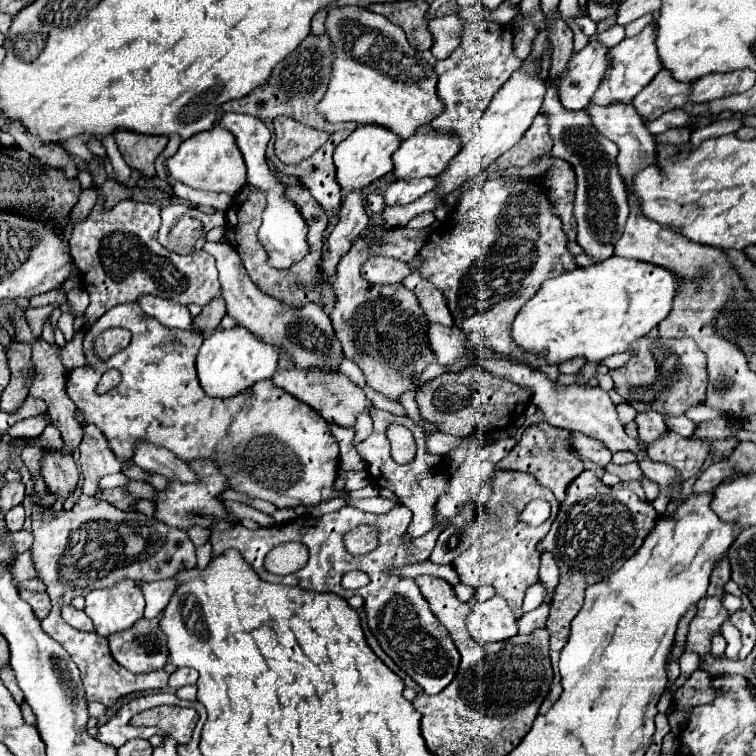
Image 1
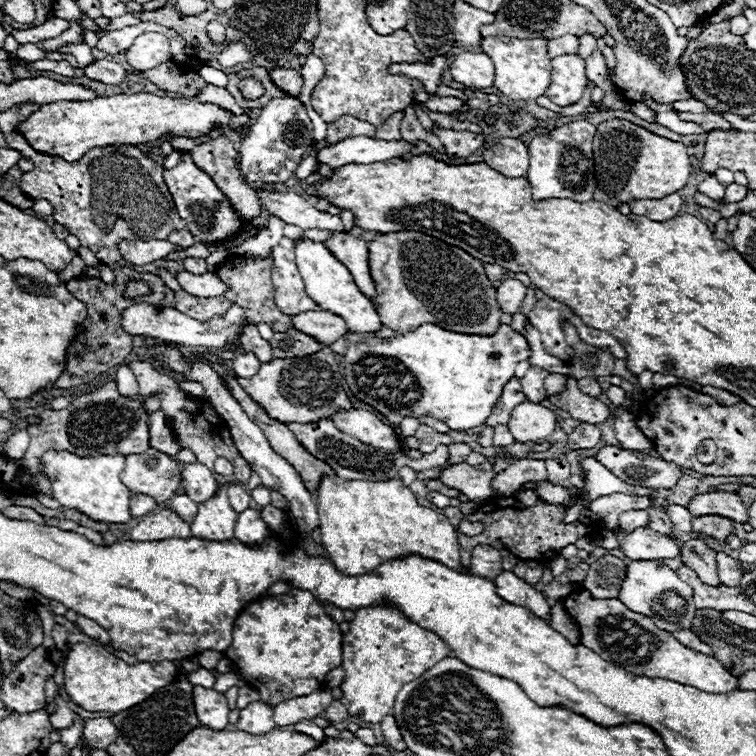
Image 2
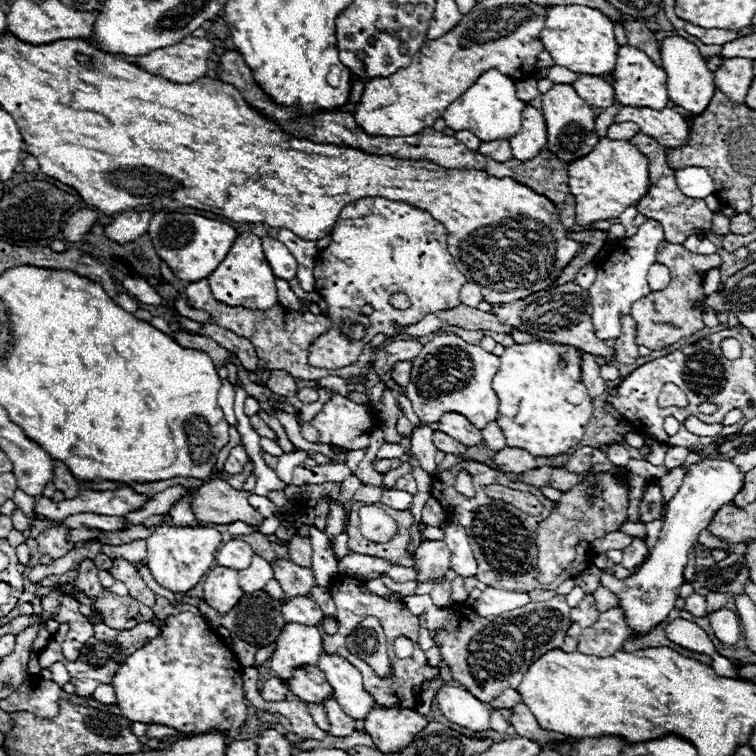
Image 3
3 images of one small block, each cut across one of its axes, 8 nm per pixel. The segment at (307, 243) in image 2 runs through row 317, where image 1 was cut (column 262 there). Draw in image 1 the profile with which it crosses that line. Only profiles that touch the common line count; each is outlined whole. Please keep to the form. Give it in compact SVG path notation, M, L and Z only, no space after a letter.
M236 324L230 330L216 330L204 338L204 344L196 360L198 380L200 386L210 396L218 396L218 398L236 396L254 382L270 378L278 368L278 358L280 358L280 348L274 348L272 344L258 340L252 332L248 332L248 328Z

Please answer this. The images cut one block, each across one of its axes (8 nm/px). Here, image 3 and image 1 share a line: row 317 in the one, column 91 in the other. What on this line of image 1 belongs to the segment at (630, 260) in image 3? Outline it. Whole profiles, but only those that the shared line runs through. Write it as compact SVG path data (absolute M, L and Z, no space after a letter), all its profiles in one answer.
M124 580L114 588L90 592L84 612L92 618L96 634L108 638L132 628L144 616L144 596L136 582Z

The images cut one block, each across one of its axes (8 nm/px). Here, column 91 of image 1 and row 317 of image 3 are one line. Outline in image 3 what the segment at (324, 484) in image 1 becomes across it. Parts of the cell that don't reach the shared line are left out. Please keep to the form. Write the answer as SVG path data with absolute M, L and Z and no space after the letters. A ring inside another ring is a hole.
M360 198L340 212L330 238L330 244L320 250L314 260L314 290L326 300L328 312L324 316L328 316L334 326L310 346L308 358L312 366L344 368L356 362L362 346L378 332L396 336L396 324L416 324L436 310L450 310L460 304L460 288L466 284L466 278L448 252L446 228L428 212L386 198ZM396 292L410 298L412 304L408 310L392 308L390 296ZM364 304L374 308L370 316L360 312ZM342 320L362 324L366 330L364 338L352 342L340 330Z

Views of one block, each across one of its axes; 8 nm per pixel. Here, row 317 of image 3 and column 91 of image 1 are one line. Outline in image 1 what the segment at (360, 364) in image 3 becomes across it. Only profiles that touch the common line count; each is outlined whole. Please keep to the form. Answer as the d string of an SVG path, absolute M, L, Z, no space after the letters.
M98 188L98 202L94 210L86 216L86 220L78 220L74 224L70 236L72 258L84 280L84 290L90 294L90 306L84 312L88 318L84 330L88 330L94 320L102 316L102 312L108 312L120 302L134 302L140 294L170 298L182 302L184 306L206 306L214 296L222 294L218 270L214 266L214 258L208 252L200 250L180 256L166 250L158 242L156 234L162 220L160 208L156 208L156 204L122 200L108 210L104 202L104 192Z

